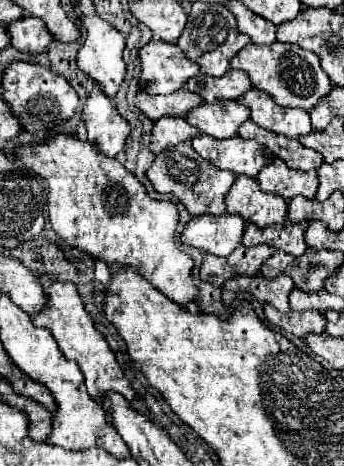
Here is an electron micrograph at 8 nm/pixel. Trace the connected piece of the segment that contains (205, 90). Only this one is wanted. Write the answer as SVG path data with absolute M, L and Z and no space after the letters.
M227 70L227 76L207 76L207 74L197 74L185 84L191 92L199 92L205 102L217 102L217 100L227 100L227 98L239 98L243 92L251 88L251 80L247 80L245 72Z

